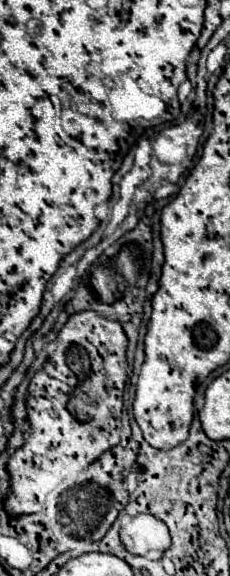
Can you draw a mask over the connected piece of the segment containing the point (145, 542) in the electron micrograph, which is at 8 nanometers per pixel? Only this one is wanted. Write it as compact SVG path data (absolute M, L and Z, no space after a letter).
M139 514L121 522L121 544L127 552L145 556L149 550L167 550L171 540L167 526L151 514Z

